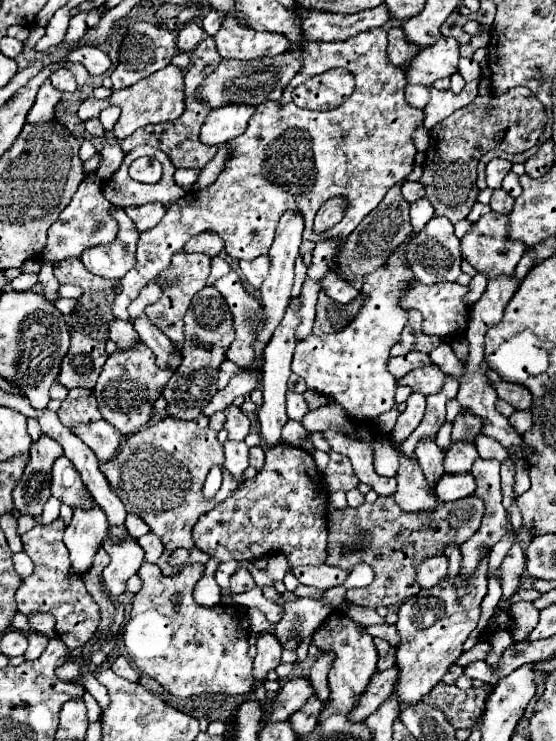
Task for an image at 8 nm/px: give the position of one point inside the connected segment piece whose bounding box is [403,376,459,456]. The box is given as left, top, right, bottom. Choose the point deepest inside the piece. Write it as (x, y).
(435, 416)

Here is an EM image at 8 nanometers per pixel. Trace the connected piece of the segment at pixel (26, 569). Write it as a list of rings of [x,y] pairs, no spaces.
[[[25,552],[13,554],[13,564],[15,564],[15,572],[21,578],[25,578],[25,576],[29,576],[33,572],[33,562],[31,562],[31,558]]]

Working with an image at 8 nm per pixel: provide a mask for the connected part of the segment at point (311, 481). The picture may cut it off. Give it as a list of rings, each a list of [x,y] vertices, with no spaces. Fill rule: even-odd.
[[[279,442],[273,448],[265,448],[265,464],[257,476],[243,482],[225,502],[203,514],[195,524],[195,532],[201,532],[201,550],[219,562],[255,560],[283,552],[289,566],[321,566],[327,560],[327,500],[329,490],[313,456],[303,448]]]

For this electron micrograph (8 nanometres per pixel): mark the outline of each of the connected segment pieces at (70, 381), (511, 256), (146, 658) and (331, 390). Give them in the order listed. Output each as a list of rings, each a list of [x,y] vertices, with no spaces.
[[[71,332],[71,346],[61,360],[57,380],[65,388],[93,388],[107,360],[105,340],[91,338],[81,332]]]
[[[489,212],[485,216],[481,216],[473,228],[461,238],[461,256],[477,270],[481,272],[485,278],[497,278],[497,276],[511,276],[517,262],[521,260],[523,252],[525,252],[525,244],[521,244],[519,240],[509,240],[507,236],[507,216],[505,214],[497,214],[497,212]]]
[[[143,562],[137,570],[143,586],[133,598],[131,618],[123,642],[131,662],[155,678],[177,698],[203,692],[233,692],[243,696],[253,690],[253,658],[249,656],[249,618],[233,606],[205,608],[195,602],[193,588],[201,580],[205,564],[185,564],[173,576],[163,576],[157,564]]]
[[[421,198],[409,204],[411,216],[411,234],[399,244],[385,262],[385,272],[371,272],[363,278],[363,296],[365,304],[349,326],[341,332],[307,336],[297,340],[291,371],[307,382],[307,388],[333,398],[341,404],[355,420],[373,422],[379,414],[389,412],[395,406],[395,378],[387,372],[389,350],[399,342],[401,330],[407,324],[407,310],[399,306],[403,294],[417,282],[409,262],[405,260],[405,248],[413,234],[421,232],[425,224],[435,216],[433,206],[427,198]]]

